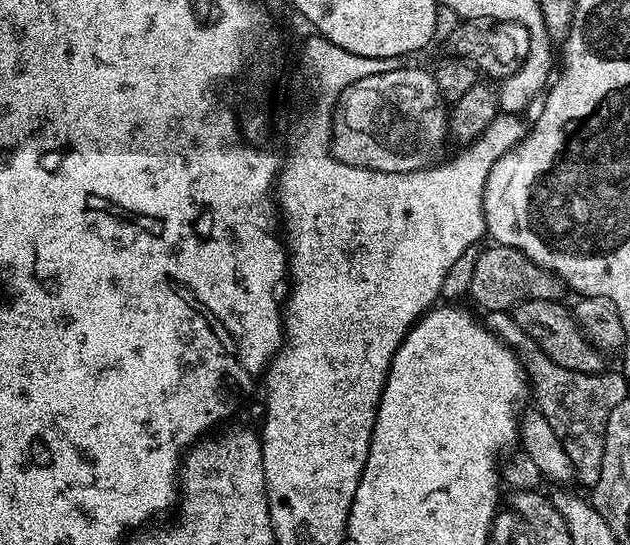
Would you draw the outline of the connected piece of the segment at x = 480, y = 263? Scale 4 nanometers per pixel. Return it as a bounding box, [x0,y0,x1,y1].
[469,244,565,312]

